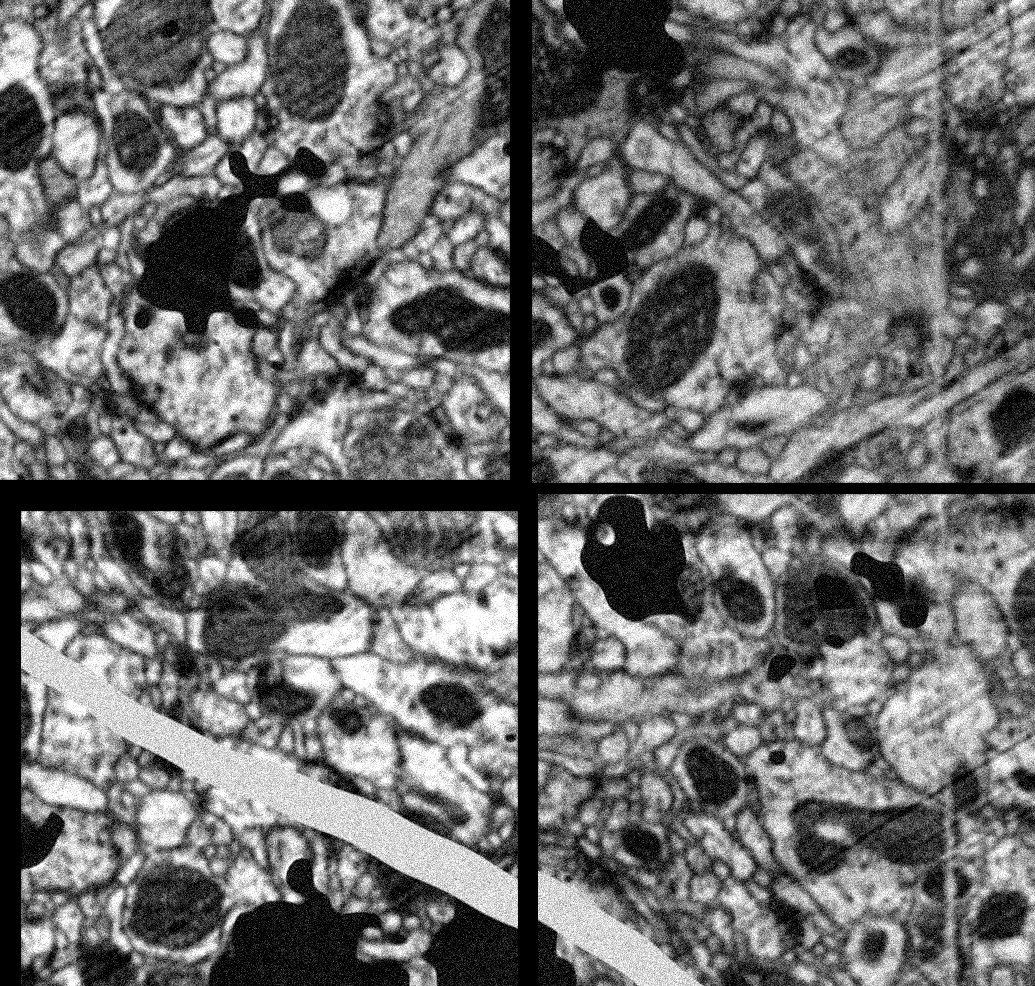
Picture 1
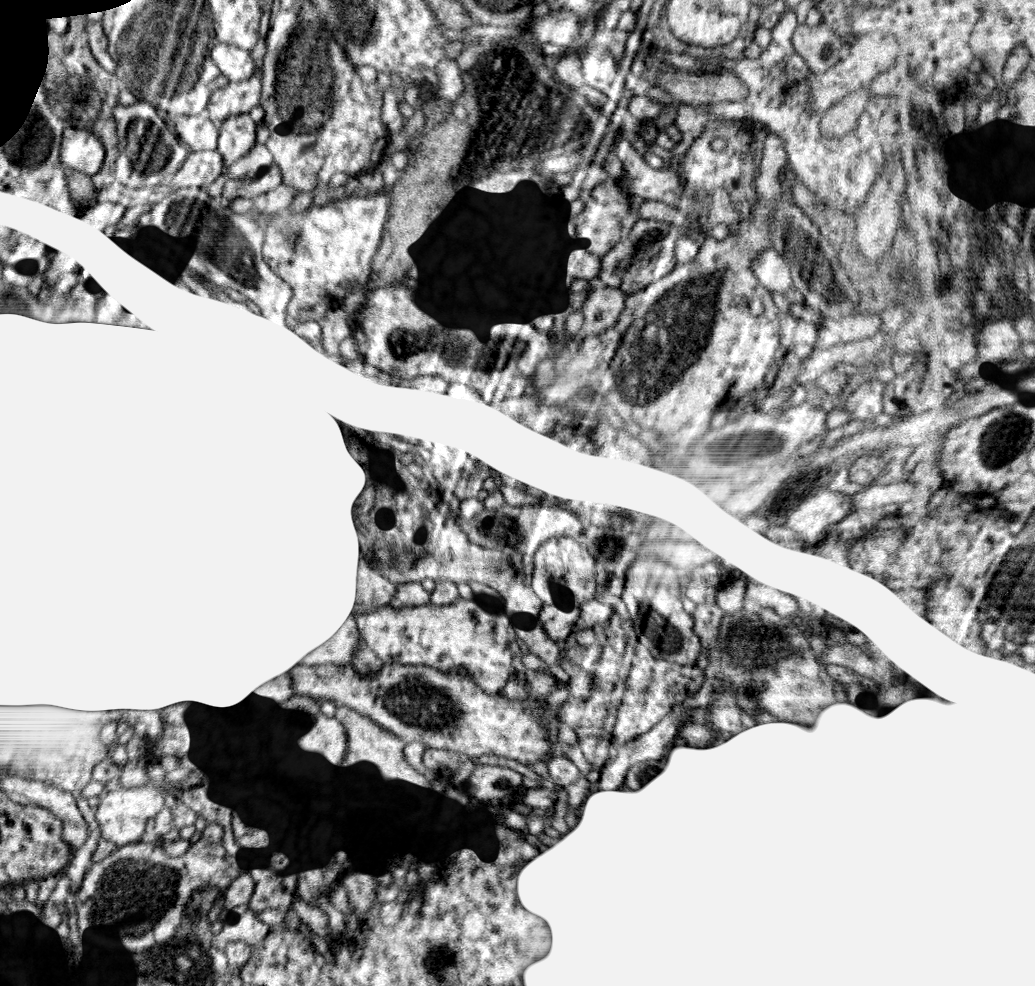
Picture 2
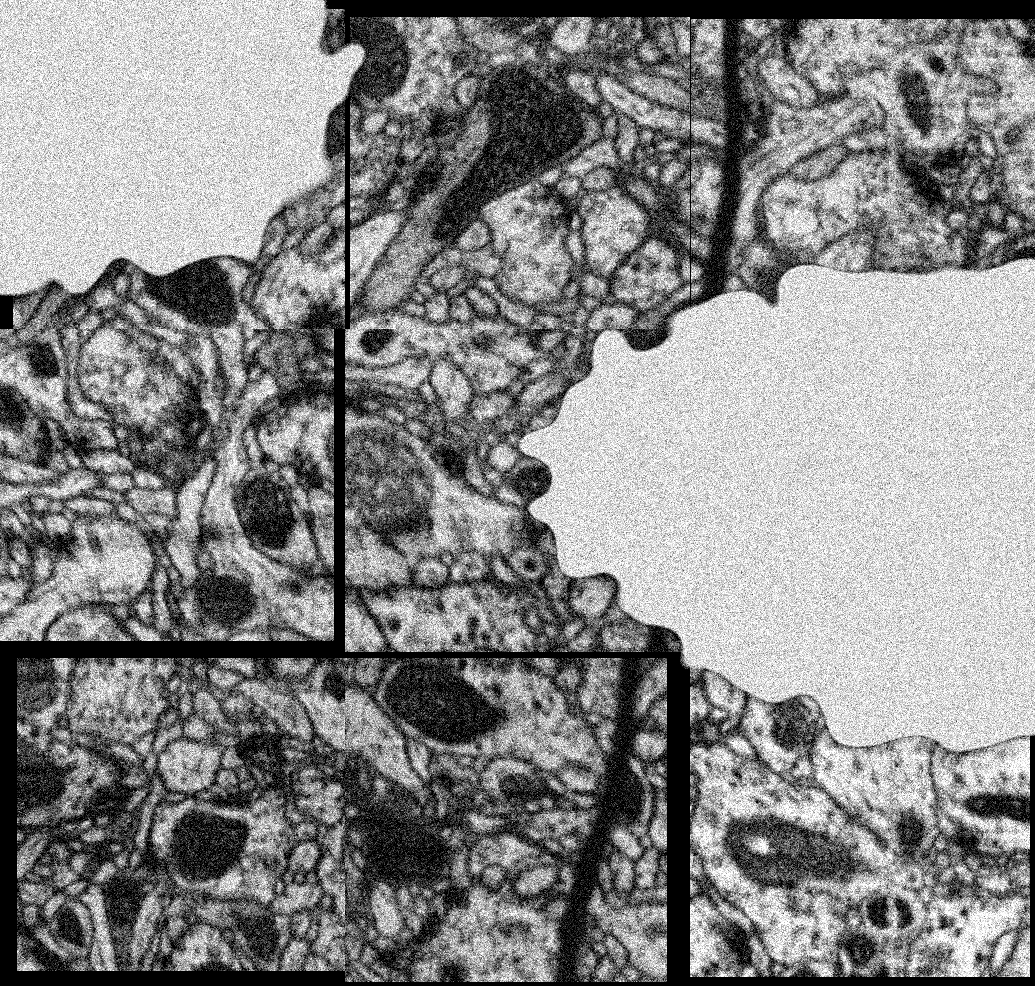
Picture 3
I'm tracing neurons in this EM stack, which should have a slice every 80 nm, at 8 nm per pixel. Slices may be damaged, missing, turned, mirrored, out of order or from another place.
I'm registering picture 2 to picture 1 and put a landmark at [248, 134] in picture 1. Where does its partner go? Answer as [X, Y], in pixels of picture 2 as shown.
[248, 143]

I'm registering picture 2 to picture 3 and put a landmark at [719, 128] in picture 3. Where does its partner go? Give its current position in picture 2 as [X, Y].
[711, 105]

